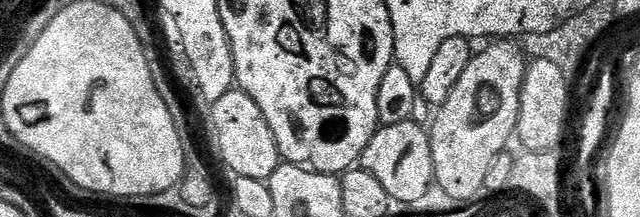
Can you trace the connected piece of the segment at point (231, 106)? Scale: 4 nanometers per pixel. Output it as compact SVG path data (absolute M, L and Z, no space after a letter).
M234 89L212 103L211 111L213 139L217 142L217 151L229 173L268 181L271 173L275 173L275 169L283 160L279 145L275 141L275 133L271 133L271 125L267 125L267 117L263 117L263 109L255 105L255 101L247 92Z

